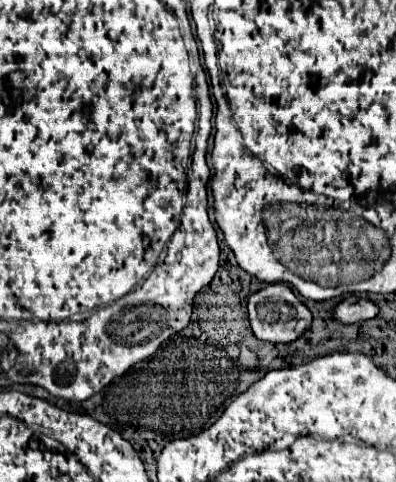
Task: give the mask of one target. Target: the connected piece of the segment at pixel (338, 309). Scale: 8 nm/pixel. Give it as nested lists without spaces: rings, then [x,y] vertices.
[[[350,295],[346,299],[342,299],[336,307],[334,307],[334,319],[338,319],[340,323],[358,323],[358,321],[366,321],[376,317],[378,307],[362,297]]]

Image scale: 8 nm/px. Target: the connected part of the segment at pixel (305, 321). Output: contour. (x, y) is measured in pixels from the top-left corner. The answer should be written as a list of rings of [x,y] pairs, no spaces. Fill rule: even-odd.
[[[282,283],[266,285],[264,289],[256,291],[248,299],[248,319],[252,325],[252,331],[258,339],[270,341],[270,343],[290,343],[298,339],[312,323],[312,315],[308,307],[296,297],[296,293]]]

